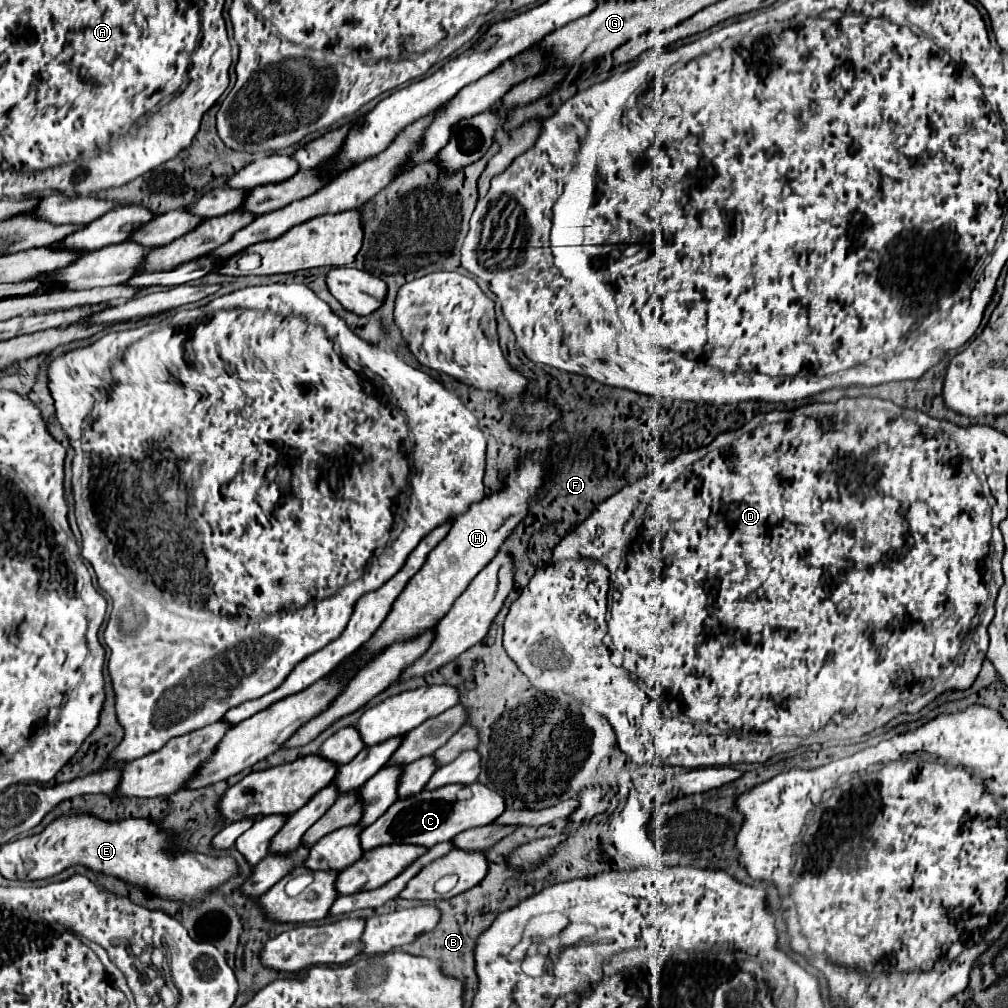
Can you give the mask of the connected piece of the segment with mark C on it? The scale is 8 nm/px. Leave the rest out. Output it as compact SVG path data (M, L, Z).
M480 782L448 784L436 790L422 790L414 796L396 800L374 824L366 826L366 830L362 830L362 848L372 850L376 846L394 842L420 844L432 848L434 844L452 840L456 834L468 828L492 824L504 810L504 798Z

